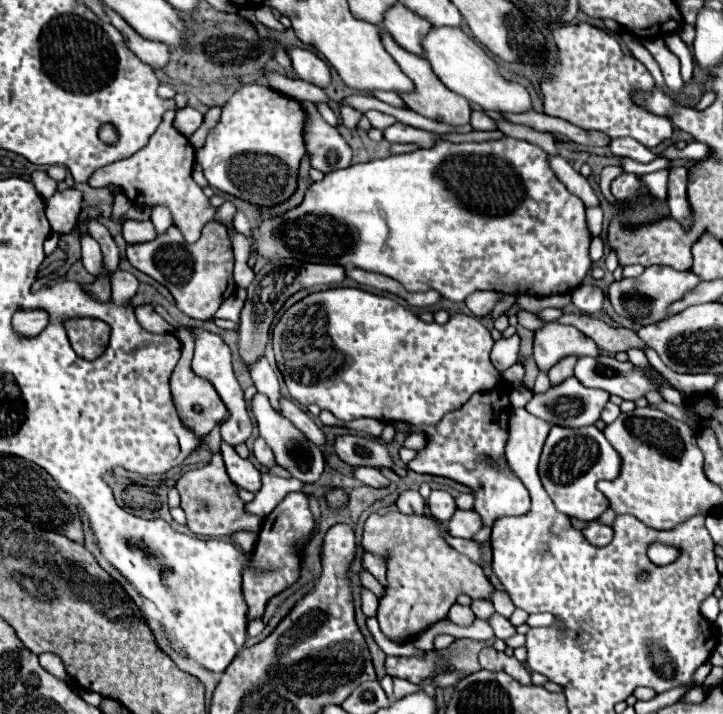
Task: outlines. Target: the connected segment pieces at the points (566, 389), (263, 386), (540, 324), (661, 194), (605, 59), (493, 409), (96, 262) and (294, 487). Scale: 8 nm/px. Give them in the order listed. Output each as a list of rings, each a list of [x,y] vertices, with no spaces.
[[[576,376],[564,380],[558,388],[550,388],[544,394],[536,394],[528,404],[526,410],[538,418],[544,418],[552,424],[558,426],[568,426],[568,428],[578,428],[578,426],[590,426],[594,422],[600,420],[600,414],[604,410],[604,406],[608,404],[610,394],[606,390],[594,390],[594,388],[586,388],[580,380],[576,380]]]
[[[262,356],[262,360],[258,360],[256,364],[250,366],[250,376],[254,380],[254,386],[258,388],[258,392],[266,394],[270,398],[270,402],[274,404],[274,408],[278,410],[278,398],[281,398],[280,384],[276,372],[270,368],[268,360]]]
[[[518,310],[516,318],[518,318],[518,324],[520,324],[520,326],[524,326],[524,328],[528,328],[528,330],[532,330],[532,332],[536,332],[536,330],[540,330],[540,328],[544,328],[544,326],[548,324],[548,322],[540,320],[536,314],[526,312],[526,310]]]
[[[660,170],[660,172],[652,172],[642,176],[642,180],[646,182],[646,186],[650,188],[650,192],[654,196],[658,196],[660,200],[666,200],[666,182],[668,182],[668,170]]]
[[[580,22],[554,30],[554,38],[558,42],[560,66],[554,75],[546,71],[541,79],[544,114],[564,118],[584,130],[604,132],[610,138],[630,136],[644,146],[656,146],[672,136],[668,118],[656,116],[632,100],[634,92],[650,91],[655,81],[648,68],[628,54],[614,36],[592,24]]]
[[[500,382],[498,388],[492,388],[490,392],[474,394],[462,408],[446,414],[434,428],[424,428],[428,434],[428,446],[422,448],[408,464],[408,468],[414,472],[446,476],[470,486],[476,496],[474,510],[482,516],[486,526],[492,526],[498,516],[520,516],[530,508],[530,496],[524,484],[510,472],[510,468],[506,466],[502,472],[498,472],[482,460],[482,456],[504,456],[506,420],[510,412],[508,390],[510,386]]]
[[[82,236],[82,262],[84,262],[84,268],[94,276],[106,270],[102,250],[92,236]]]
[[[264,474],[262,476],[262,488],[256,492],[256,498],[246,504],[246,512],[258,514],[260,518],[268,516],[274,506],[288,494],[288,492],[302,491],[302,482],[296,478],[278,478]]]

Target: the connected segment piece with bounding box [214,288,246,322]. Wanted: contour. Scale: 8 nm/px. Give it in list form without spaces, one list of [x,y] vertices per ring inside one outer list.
[[[238,288],[236,294],[232,294],[220,308],[218,312],[214,314],[214,318],[226,318],[226,320],[232,320],[232,322],[238,322],[240,320],[240,312],[242,312],[242,306],[246,302],[246,290]]]

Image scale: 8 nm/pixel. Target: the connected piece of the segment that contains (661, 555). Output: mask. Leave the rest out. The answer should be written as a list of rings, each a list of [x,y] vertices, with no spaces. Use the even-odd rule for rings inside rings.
[[[652,544],[648,550],[648,556],[654,564],[670,564],[670,560],[674,560],[674,556],[678,556],[678,550],[674,550],[666,544]]]

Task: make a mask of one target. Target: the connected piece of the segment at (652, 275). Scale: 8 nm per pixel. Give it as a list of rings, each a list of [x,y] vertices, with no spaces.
[[[648,266],[640,276],[636,278],[622,278],[612,282],[612,286],[608,288],[608,296],[610,302],[614,306],[614,310],[624,316],[634,320],[636,324],[656,324],[660,320],[664,320],[668,316],[668,310],[674,302],[682,300],[686,292],[694,290],[700,284],[700,276],[694,270],[674,270],[670,266]]]

